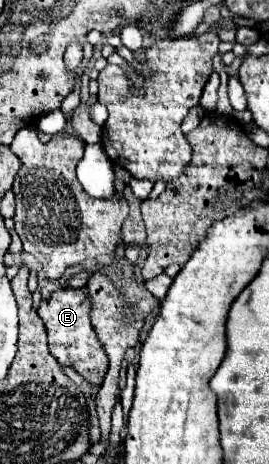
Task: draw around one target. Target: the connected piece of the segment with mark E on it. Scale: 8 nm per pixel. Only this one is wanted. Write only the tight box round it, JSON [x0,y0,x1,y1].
[37,287,109,385]

